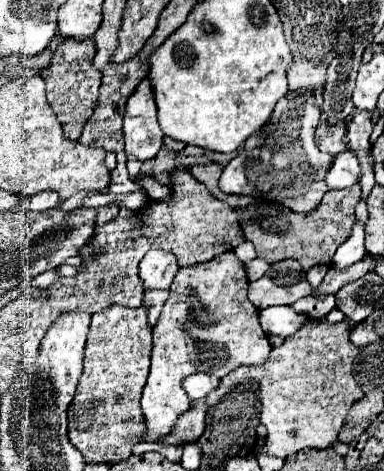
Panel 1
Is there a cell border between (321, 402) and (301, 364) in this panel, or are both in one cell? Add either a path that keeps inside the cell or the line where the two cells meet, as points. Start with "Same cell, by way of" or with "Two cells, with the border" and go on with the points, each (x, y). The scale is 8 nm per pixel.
Same cell, by way of (308, 386)

